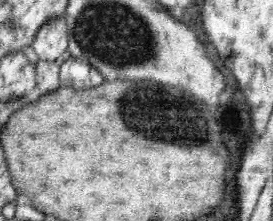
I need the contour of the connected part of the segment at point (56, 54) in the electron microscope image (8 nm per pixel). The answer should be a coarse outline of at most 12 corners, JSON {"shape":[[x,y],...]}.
{"shape":[[66,18],[38,28],[32,47],[39,60],[68,50]]}

